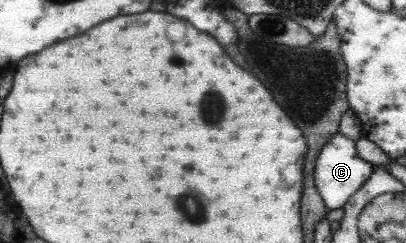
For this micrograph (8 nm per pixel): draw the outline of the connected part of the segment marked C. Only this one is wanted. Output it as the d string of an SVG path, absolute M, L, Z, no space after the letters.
M339 132L322 148L318 156L318 192L324 198L328 211L343 208L350 196L360 188L372 174L374 165L358 156L354 140L342 136Z

